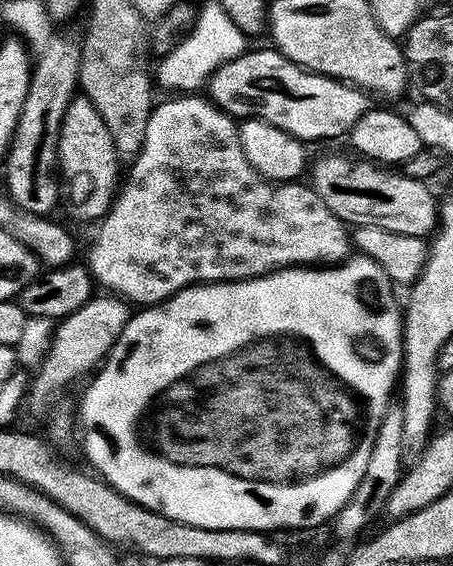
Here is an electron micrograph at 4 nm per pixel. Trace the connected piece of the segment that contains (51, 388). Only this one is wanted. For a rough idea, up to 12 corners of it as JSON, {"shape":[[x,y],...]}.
{"shape":[[93,295],[61,319],[31,379],[44,408],[93,371],[132,315],[116,295]]}

